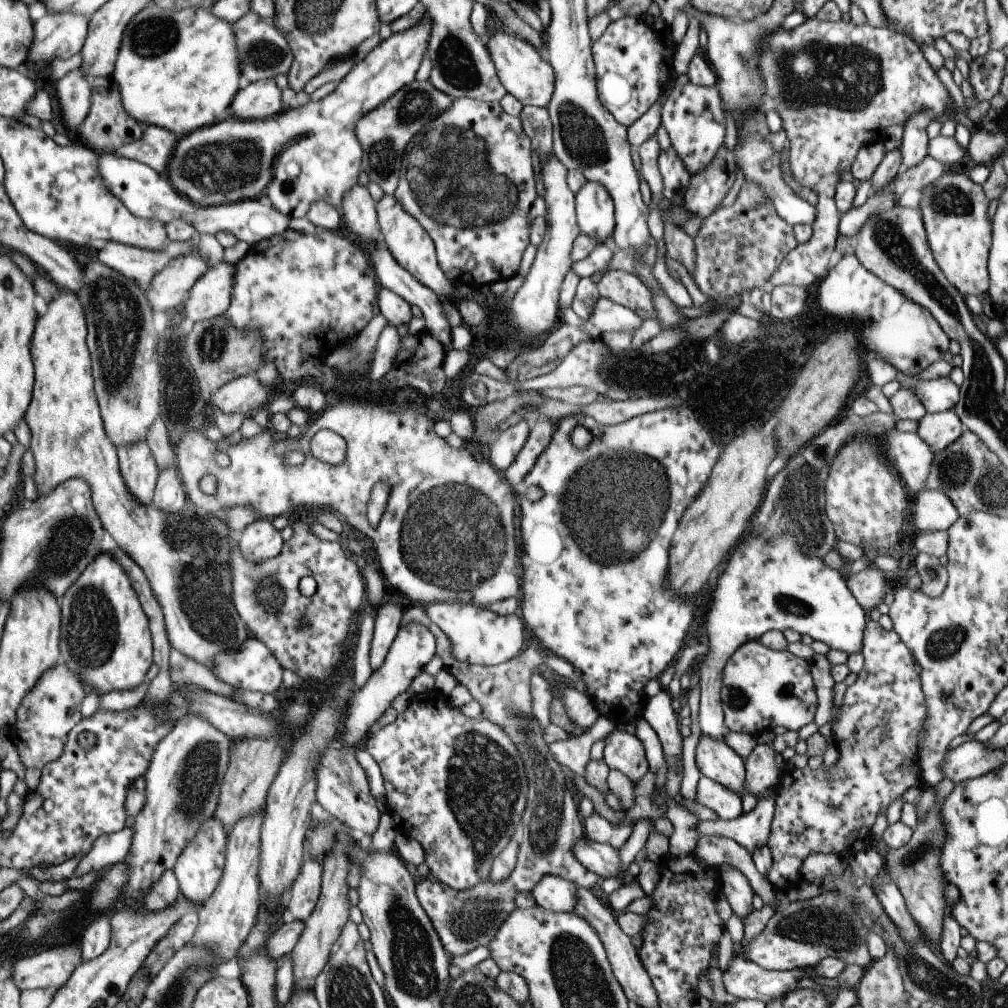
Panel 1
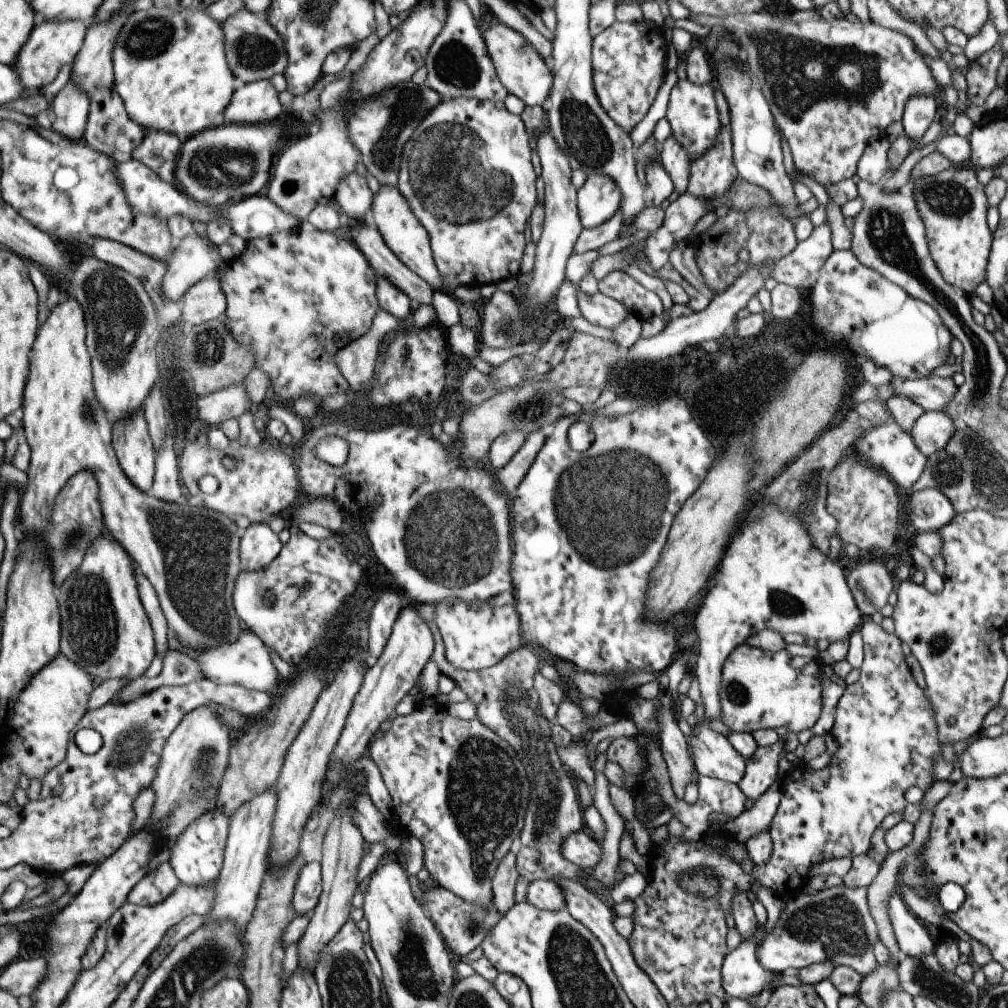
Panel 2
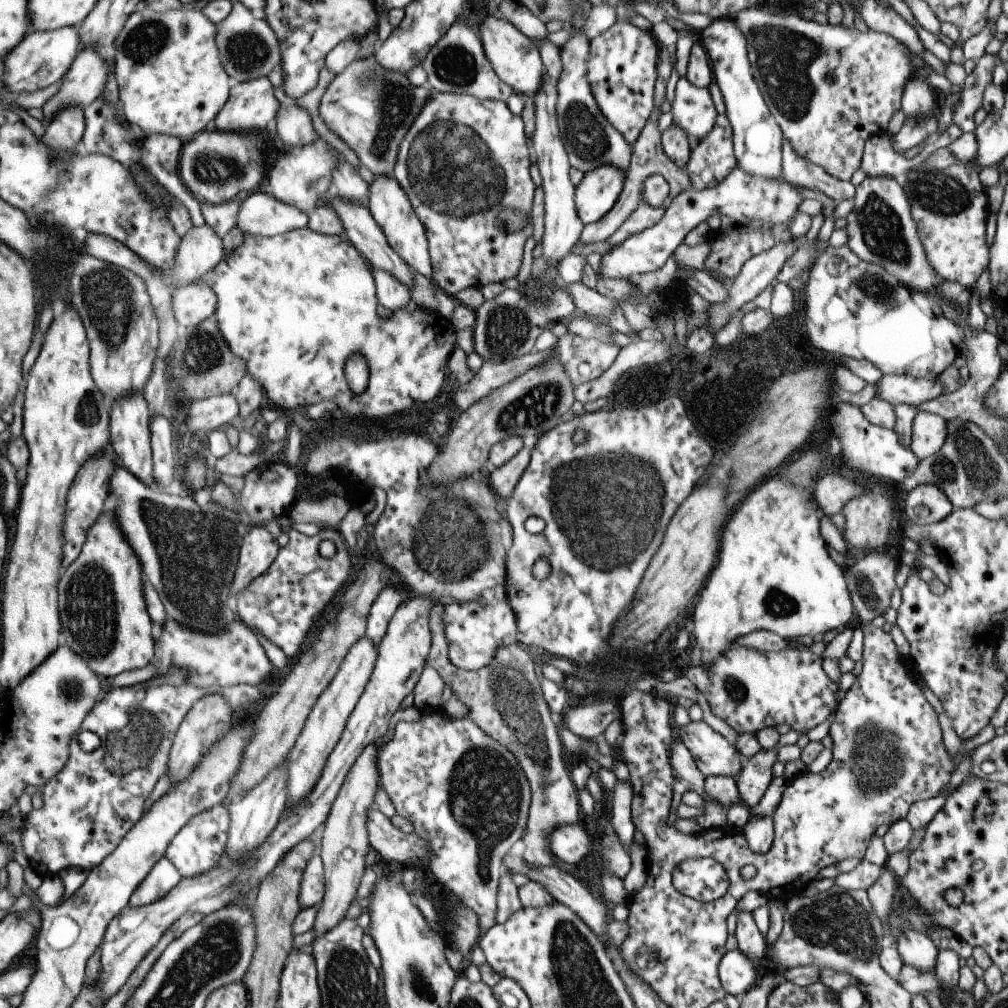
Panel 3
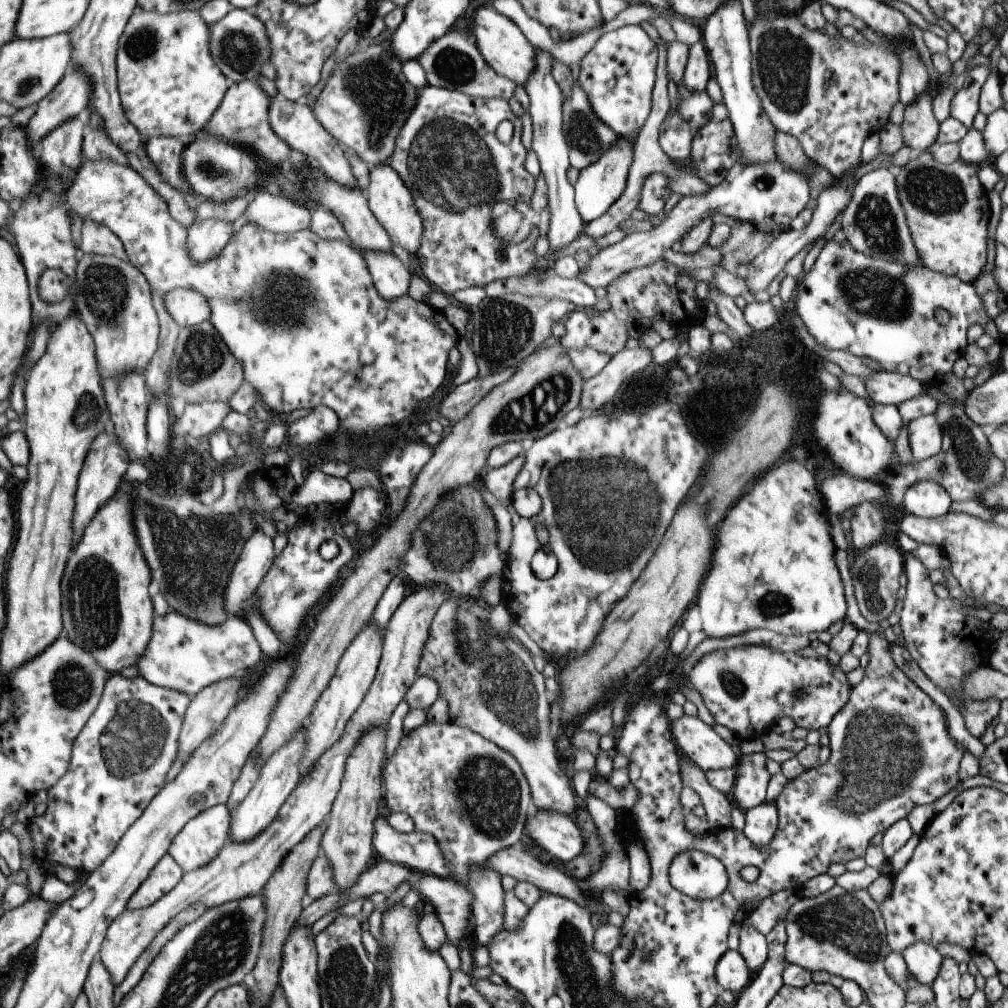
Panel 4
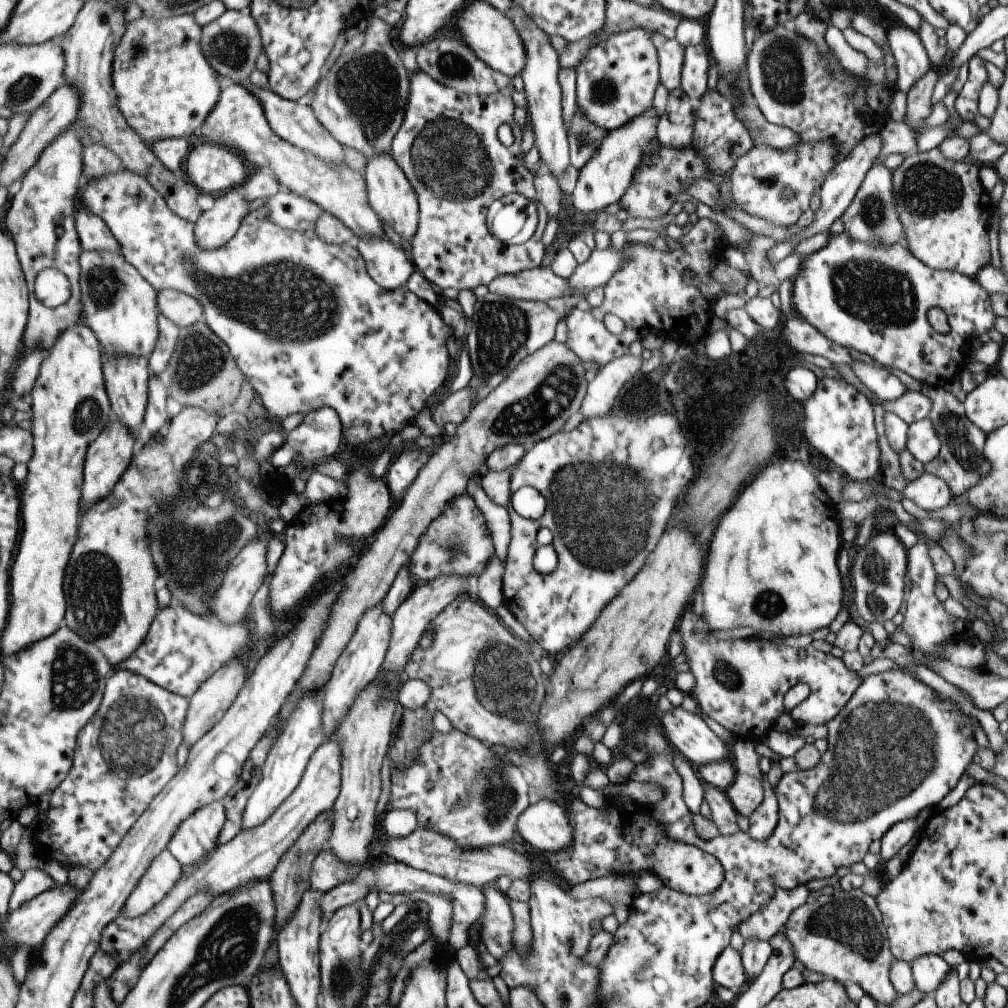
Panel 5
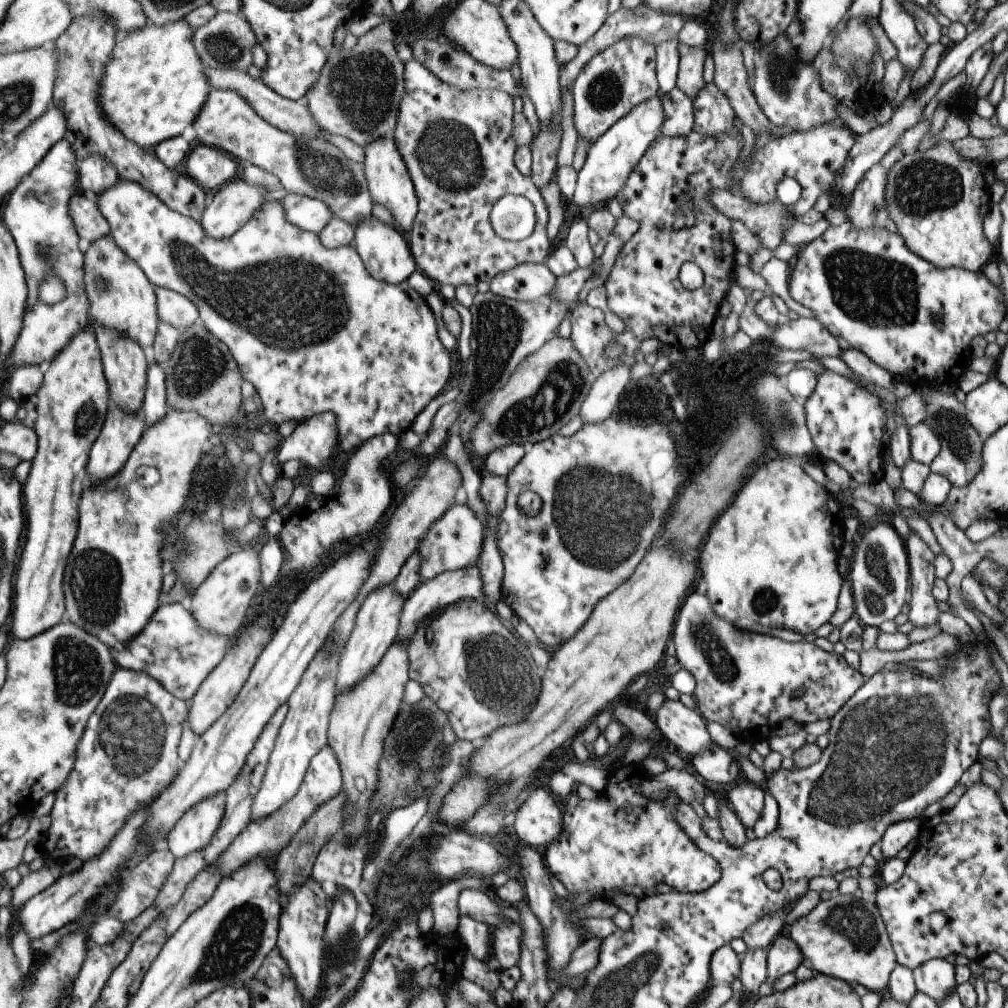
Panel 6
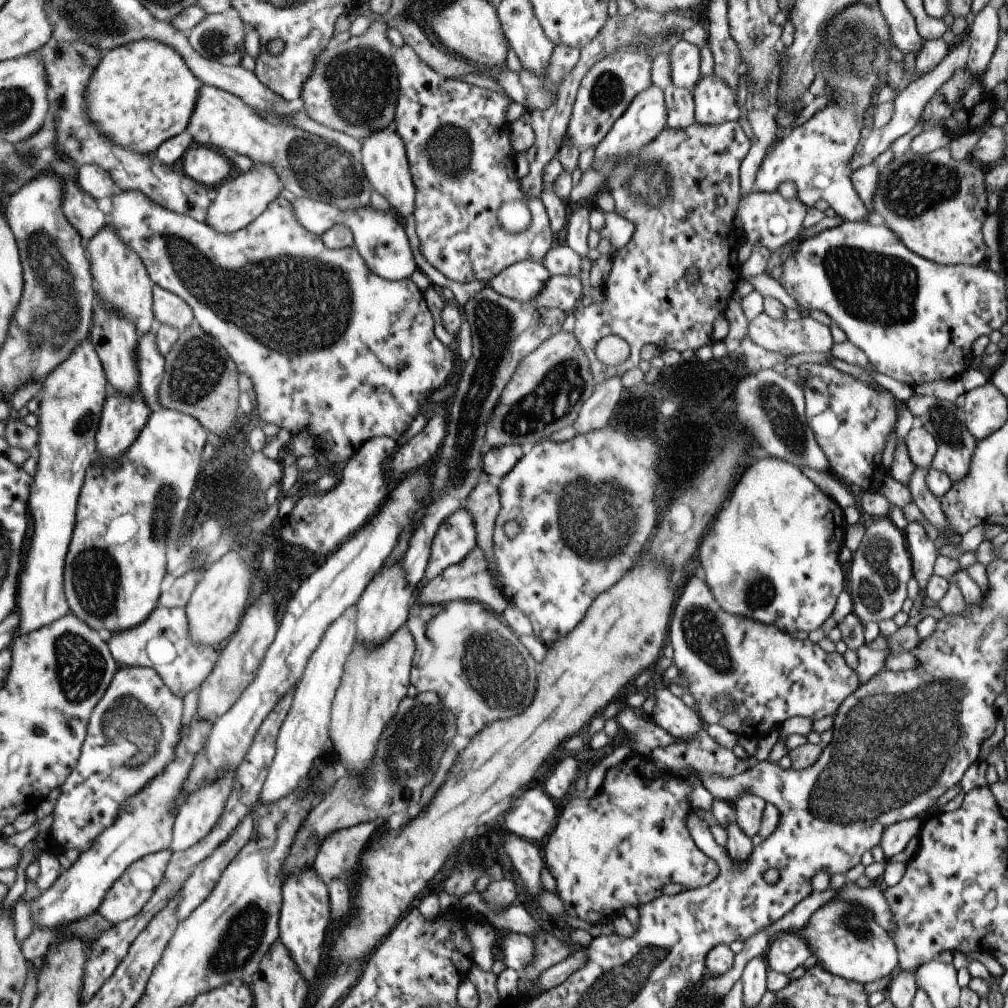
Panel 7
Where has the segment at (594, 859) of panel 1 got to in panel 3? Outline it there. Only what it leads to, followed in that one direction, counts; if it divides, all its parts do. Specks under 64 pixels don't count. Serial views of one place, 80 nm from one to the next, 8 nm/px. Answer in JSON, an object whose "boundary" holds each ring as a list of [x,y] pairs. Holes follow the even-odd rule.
{"boundary":[[[581,823],[556,826],[546,836],[546,841],[552,856],[567,864],[577,864],[588,849],[595,847]]]}

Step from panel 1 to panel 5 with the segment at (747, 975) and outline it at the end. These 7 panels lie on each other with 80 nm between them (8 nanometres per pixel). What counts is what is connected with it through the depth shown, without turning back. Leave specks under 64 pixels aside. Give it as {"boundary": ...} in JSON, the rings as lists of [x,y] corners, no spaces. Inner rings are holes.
{"boundary":[[[729,946],[725,947],[714,960],[712,979],[715,986],[730,988],[732,994],[742,990],[747,980],[743,974],[739,952]]]}

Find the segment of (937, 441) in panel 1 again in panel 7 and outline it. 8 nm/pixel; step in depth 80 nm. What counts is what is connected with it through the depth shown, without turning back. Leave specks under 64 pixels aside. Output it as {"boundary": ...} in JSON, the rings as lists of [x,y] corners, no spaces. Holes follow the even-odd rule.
{"boundary":[[[915,423],[904,438],[904,445],[909,460],[915,467],[927,469],[930,466],[936,451],[936,444],[926,428]]]}

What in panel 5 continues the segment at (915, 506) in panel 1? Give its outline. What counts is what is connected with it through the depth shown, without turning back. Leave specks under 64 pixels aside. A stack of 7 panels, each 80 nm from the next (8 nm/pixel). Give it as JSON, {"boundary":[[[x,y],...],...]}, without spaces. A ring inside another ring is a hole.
{"boundary":[[[923,473],[914,482],[905,485],[900,493],[926,511],[949,504],[952,495],[949,487],[941,478],[929,473]]]}

